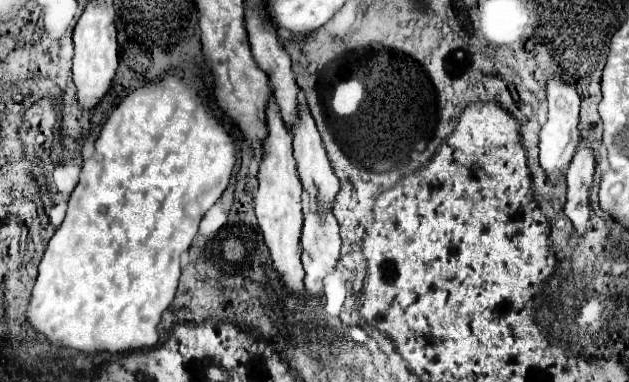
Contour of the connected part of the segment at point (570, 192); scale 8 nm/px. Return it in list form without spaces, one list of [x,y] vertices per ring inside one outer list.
[[[581,140],[579,150],[567,170],[567,202],[565,202],[565,216],[573,222],[577,236],[585,234],[591,218],[589,182],[593,176],[593,168],[595,168],[595,158],[587,142]]]

